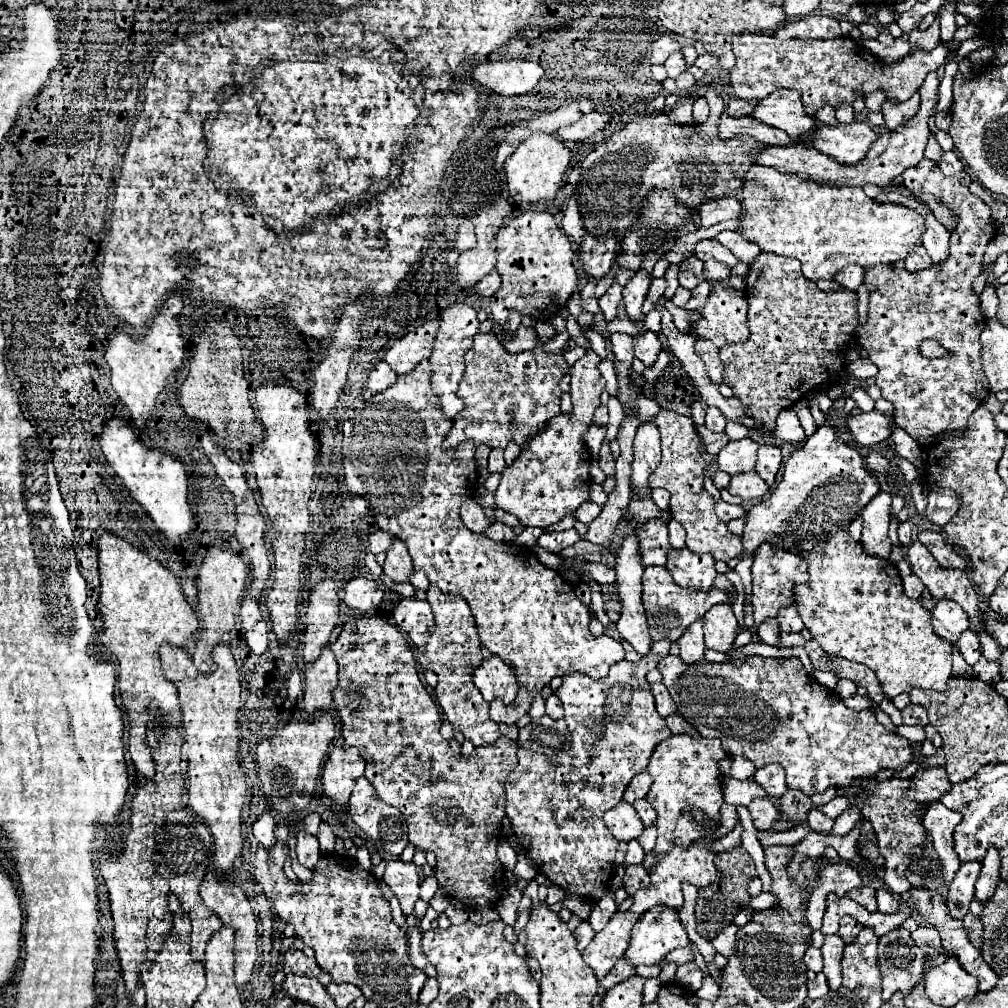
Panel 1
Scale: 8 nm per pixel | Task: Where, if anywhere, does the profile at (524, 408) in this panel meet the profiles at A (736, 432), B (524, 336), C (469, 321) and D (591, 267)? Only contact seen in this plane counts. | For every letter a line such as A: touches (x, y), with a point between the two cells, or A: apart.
A: apart
B: touches (522, 350)
C: touches (461, 378)
D: apart

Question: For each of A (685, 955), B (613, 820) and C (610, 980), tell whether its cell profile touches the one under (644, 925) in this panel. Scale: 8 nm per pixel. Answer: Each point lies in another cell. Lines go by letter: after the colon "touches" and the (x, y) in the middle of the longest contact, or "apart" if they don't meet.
A: touches (672, 950)
B: apart
C: touches (628, 962)

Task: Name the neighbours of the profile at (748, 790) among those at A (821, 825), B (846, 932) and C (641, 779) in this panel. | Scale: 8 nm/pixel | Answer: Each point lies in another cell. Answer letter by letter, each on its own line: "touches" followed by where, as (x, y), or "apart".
A: apart
B: apart
C: apart

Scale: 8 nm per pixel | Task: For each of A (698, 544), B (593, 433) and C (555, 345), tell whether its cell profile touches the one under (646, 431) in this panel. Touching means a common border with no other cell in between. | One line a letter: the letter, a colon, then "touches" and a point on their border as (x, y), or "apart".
A: touches (660, 452)
B: apart
C: apart

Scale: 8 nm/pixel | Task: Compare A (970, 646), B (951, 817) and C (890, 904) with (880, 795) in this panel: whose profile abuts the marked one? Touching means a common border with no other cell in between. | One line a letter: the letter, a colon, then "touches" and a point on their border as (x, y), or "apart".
A: apart
B: touches (924, 828)
C: touches (893, 894)

